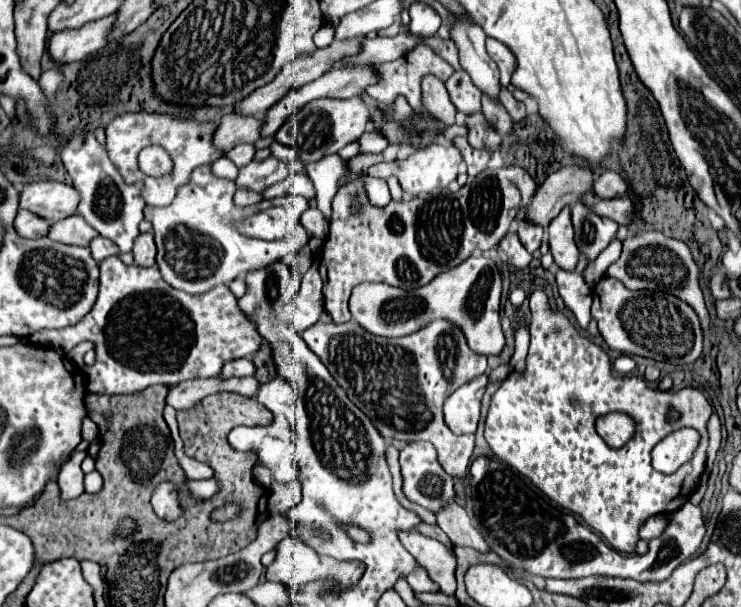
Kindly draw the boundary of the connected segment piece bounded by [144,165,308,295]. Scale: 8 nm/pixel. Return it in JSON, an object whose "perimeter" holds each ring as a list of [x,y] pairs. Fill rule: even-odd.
{"perimeter":[[[202,165],[194,169],[192,179],[184,185],[174,203],[168,207],[146,207],[144,219],[154,225],[154,239],[158,247],[156,263],[166,283],[174,289],[200,295],[210,291],[220,283],[230,283],[232,279],[244,275],[250,269],[266,267],[274,261],[294,255],[300,247],[308,243],[308,233],[302,223],[296,223],[296,235],[284,235],[280,241],[264,241],[246,237],[236,229],[236,223],[242,217],[256,215],[258,211],[270,209],[270,203],[298,203],[298,219],[308,209],[308,201],[300,195],[286,195],[278,199],[266,199],[254,207],[234,207],[234,191],[236,185],[230,179],[216,177],[210,165]]]}

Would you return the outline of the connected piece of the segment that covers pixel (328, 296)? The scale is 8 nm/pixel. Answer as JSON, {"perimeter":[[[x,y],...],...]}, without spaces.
{"perimeter":[[[502,167],[502,169],[486,169],[474,181],[466,183],[458,193],[440,193],[438,197],[416,197],[412,201],[392,201],[386,207],[374,207],[368,203],[368,199],[362,195],[364,191],[358,193],[358,201],[364,205],[362,215],[354,215],[350,211],[352,205],[352,195],[354,187],[342,187],[336,197],[332,199],[332,217],[330,217],[330,235],[324,243],[322,249],[322,269],[326,271],[326,281],[324,281],[324,309],[332,315],[334,323],[346,323],[350,321],[350,311],[348,311],[348,297],[350,291],[364,283],[364,281],[374,281],[374,283],[386,283],[392,287],[402,287],[402,289],[414,289],[428,285],[444,267],[444,271],[460,265],[466,261],[472,253],[476,251],[488,251],[498,245],[498,241],[506,235],[510,229],[512,219],[522,211],[526,205],[530,205],[532,197],[536,191],[534,179],[528,175],[528,171],[520,167]]]}

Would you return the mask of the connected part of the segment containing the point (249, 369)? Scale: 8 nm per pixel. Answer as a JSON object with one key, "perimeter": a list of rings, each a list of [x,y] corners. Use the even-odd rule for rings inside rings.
{"perimeter":[[[234,359],[228,361],[222,369],[222,379],[226,377],[254,377],[256,365],[250,359]]]}

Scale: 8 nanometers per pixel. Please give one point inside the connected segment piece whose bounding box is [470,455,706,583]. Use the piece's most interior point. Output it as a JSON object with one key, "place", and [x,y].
{"place":[518,521]}

